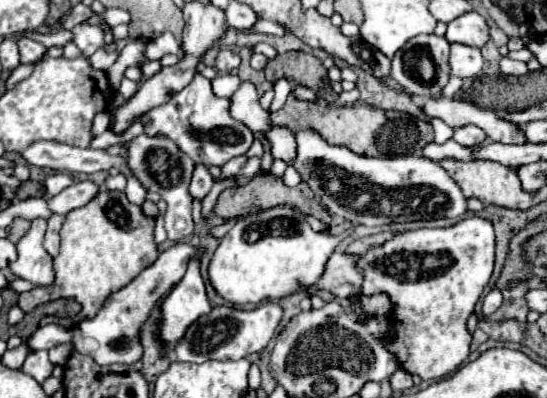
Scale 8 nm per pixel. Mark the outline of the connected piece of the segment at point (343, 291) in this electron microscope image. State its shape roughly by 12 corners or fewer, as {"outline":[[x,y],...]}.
{"outline":[[332,253],[322,277],[310,287],[356,299],[356,255]]}

